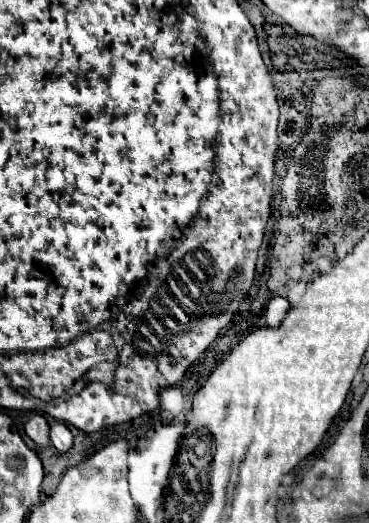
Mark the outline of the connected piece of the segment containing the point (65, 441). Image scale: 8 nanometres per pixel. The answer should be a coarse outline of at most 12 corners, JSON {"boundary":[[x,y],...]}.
{"boundary":[[61,422],[51,426],[51,444],[59,452],[73,446],[69,428]]}

